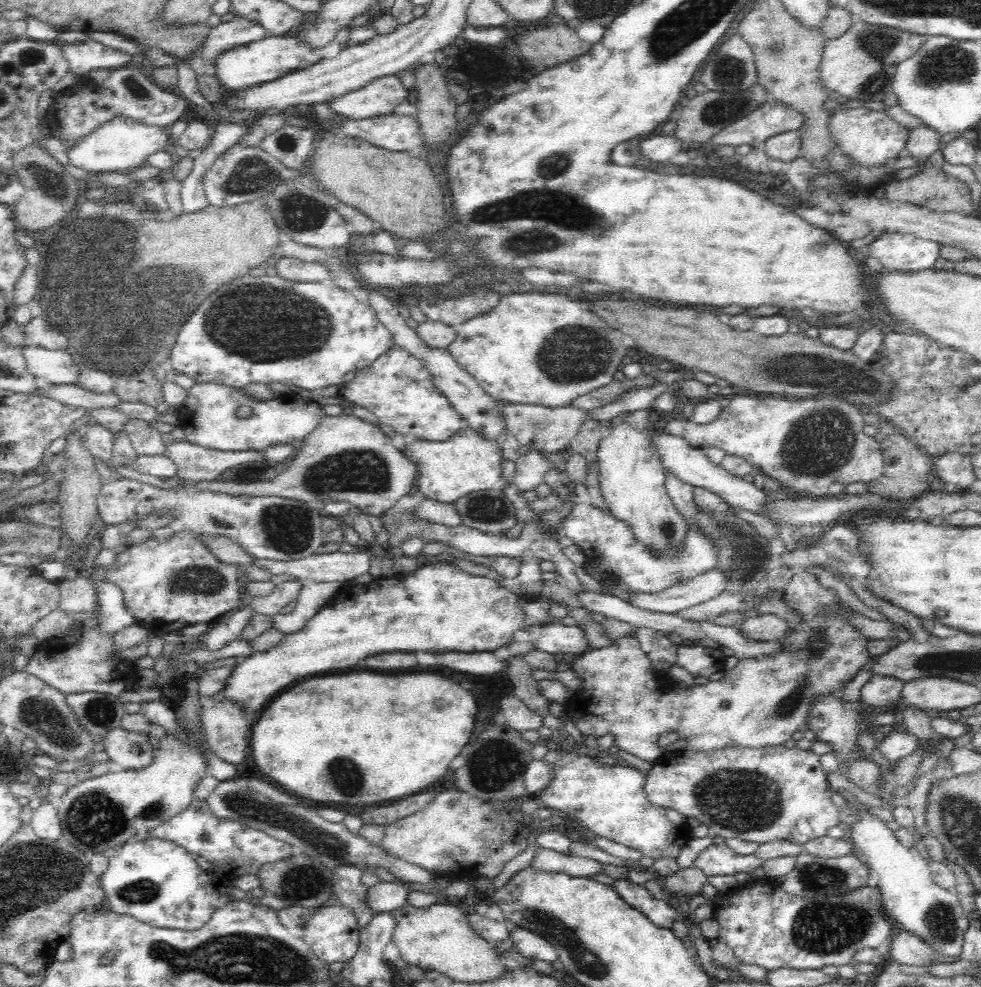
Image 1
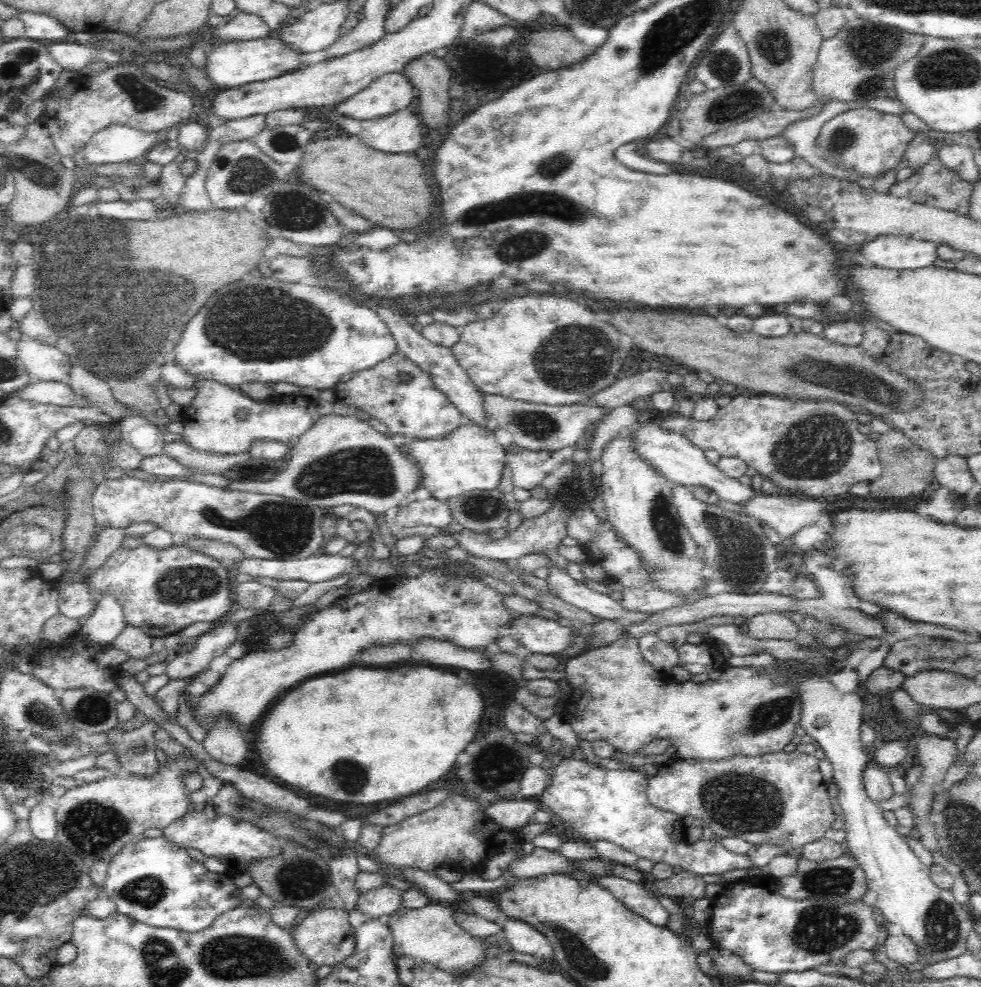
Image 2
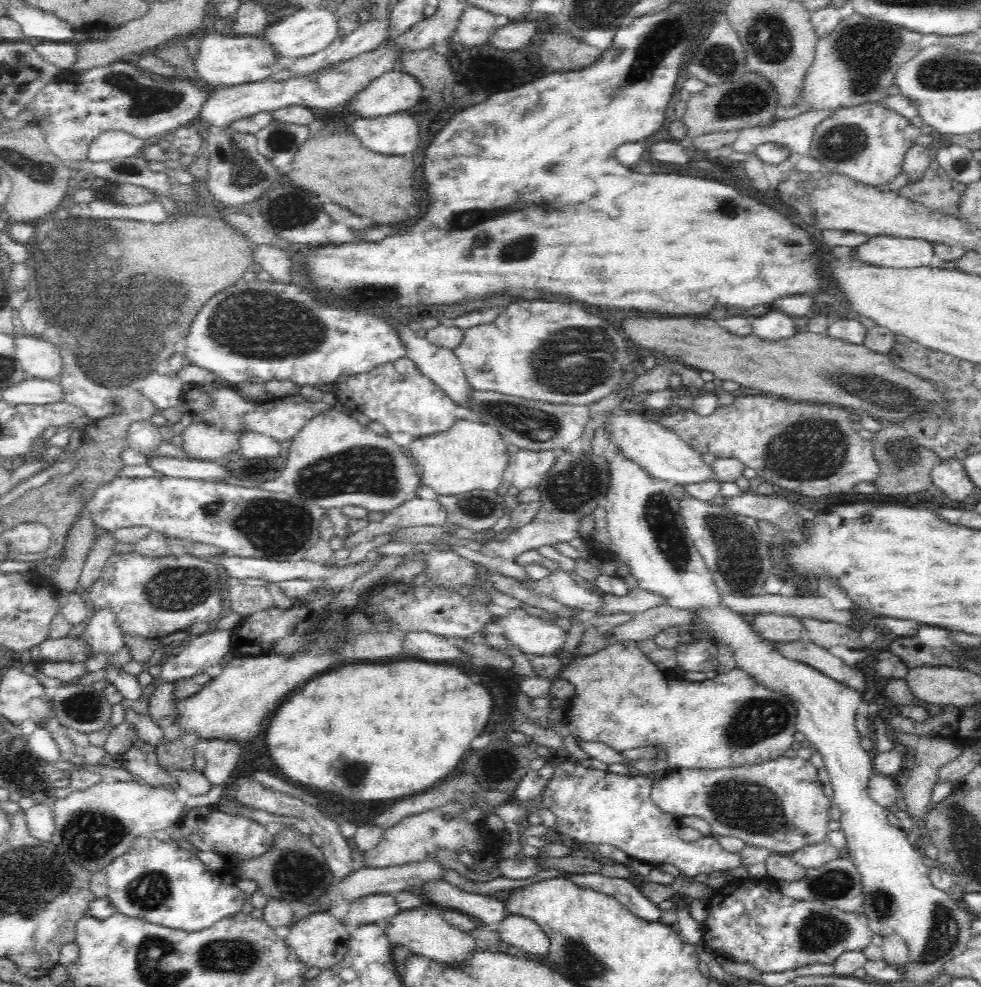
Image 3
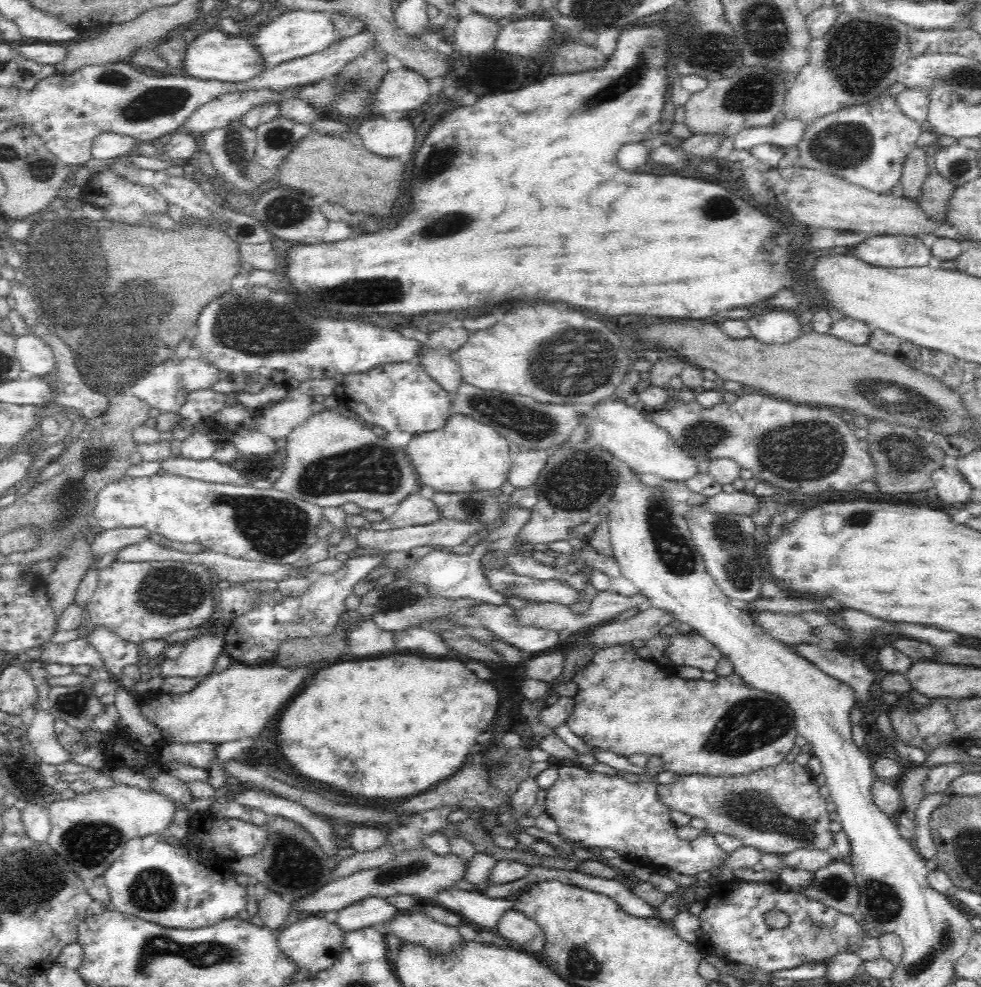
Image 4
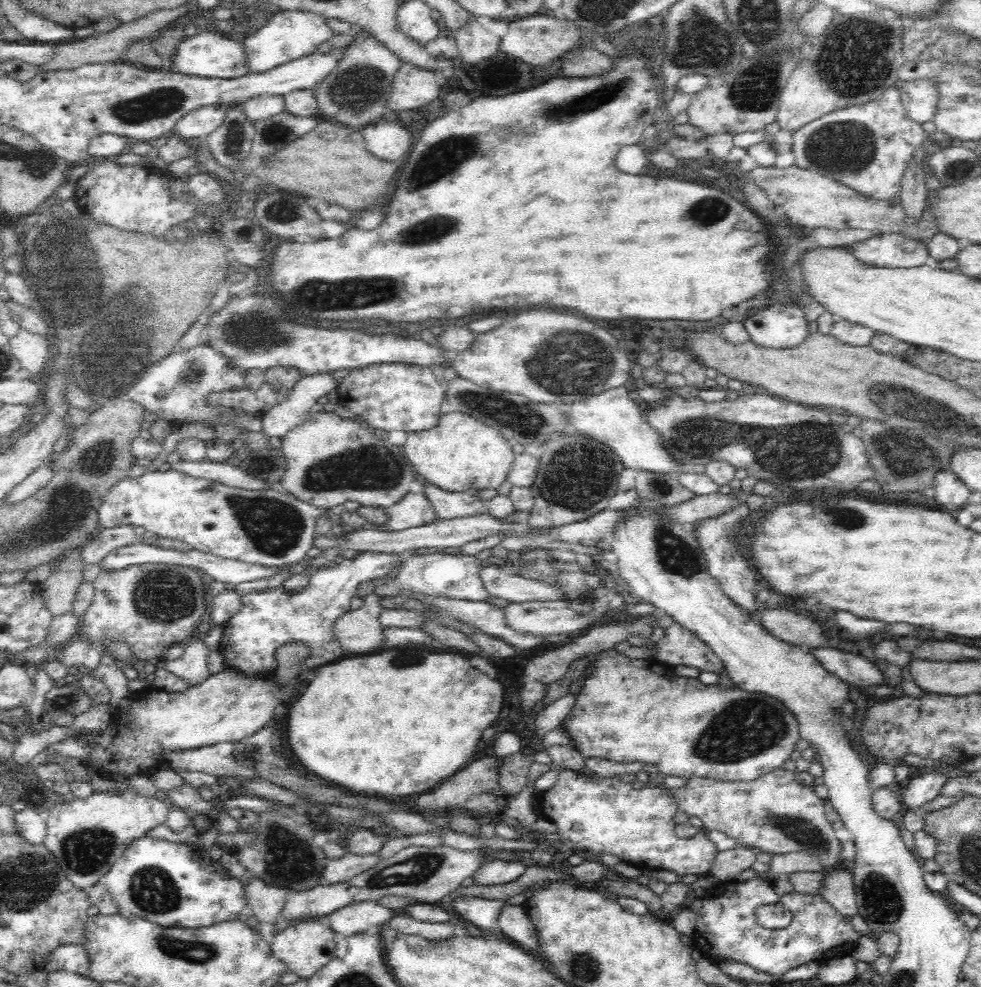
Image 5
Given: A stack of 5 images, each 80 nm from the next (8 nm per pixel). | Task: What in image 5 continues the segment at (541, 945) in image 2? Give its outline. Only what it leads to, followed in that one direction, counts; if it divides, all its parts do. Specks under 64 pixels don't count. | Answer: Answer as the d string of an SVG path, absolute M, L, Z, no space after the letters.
M504 901L502 911L498 914L497 926L510 940L514 940L522 951L536 954L538 935L524 905L514 905Z

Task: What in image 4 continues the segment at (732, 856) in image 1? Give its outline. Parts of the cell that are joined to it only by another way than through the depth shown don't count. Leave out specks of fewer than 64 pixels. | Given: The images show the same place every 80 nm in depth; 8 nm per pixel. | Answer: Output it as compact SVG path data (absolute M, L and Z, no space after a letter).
M561 764L557 770L559 776L546 792L545 812L554 818L559 835L566 843L580 843L586 851L612 850L636 865L691 877L716 871L726 858L727 853L717 846L710 832L702 832L694 841L677 836L677 827L671 820L672 811L660 800L655 780L632 783L624 777L570 764Z

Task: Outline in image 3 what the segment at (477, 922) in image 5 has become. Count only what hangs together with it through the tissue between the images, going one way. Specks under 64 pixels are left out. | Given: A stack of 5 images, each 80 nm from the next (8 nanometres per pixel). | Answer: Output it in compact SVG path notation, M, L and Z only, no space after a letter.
M434 882L423 892L436 906L472 917L486 928L496 928L508 914L506 903L490 896L462 891L448 882Z

